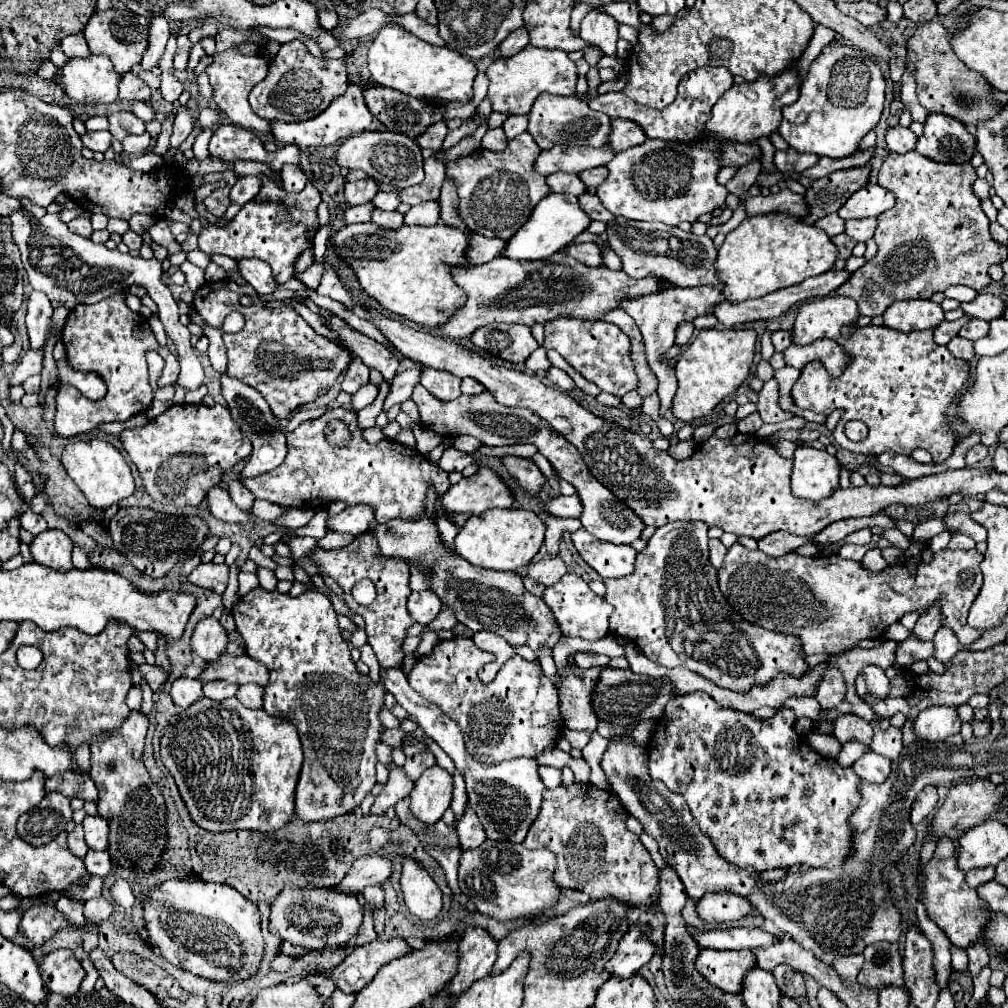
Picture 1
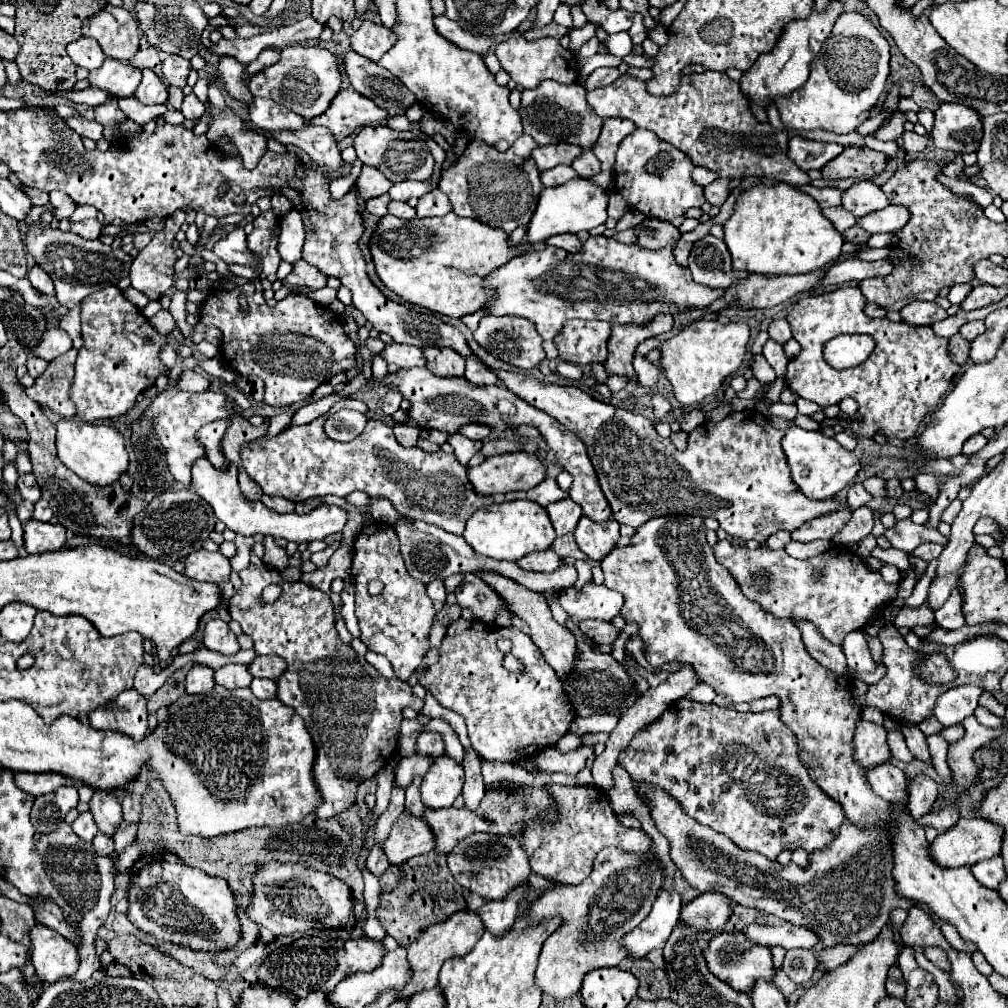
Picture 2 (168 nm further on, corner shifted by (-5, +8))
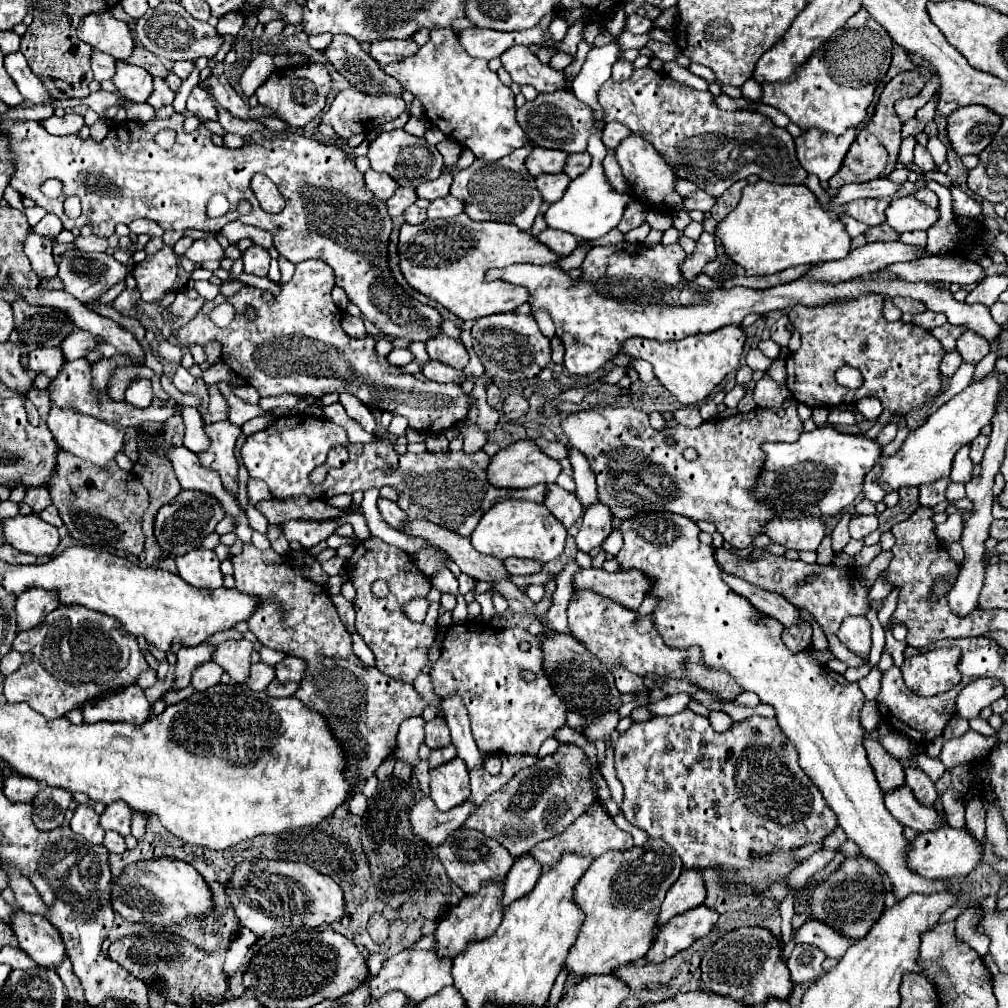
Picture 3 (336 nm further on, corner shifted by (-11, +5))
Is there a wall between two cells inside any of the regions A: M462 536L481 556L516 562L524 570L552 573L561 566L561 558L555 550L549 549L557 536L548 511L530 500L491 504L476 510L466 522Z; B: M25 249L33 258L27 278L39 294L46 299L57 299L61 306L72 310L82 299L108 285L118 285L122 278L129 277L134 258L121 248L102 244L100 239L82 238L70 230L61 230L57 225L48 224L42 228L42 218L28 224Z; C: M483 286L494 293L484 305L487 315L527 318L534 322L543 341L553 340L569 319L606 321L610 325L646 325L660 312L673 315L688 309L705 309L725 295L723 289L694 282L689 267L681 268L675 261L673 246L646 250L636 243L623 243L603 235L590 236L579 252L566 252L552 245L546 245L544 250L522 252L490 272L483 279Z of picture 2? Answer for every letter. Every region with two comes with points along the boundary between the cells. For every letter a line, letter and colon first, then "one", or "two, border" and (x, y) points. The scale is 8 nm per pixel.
A: two, border (548, 549), (526, 553), (517, 563)
B: two, border (32, 263), (34, 262), (39, 265), (49, 275), (53, 284), (55, 298)
C: one

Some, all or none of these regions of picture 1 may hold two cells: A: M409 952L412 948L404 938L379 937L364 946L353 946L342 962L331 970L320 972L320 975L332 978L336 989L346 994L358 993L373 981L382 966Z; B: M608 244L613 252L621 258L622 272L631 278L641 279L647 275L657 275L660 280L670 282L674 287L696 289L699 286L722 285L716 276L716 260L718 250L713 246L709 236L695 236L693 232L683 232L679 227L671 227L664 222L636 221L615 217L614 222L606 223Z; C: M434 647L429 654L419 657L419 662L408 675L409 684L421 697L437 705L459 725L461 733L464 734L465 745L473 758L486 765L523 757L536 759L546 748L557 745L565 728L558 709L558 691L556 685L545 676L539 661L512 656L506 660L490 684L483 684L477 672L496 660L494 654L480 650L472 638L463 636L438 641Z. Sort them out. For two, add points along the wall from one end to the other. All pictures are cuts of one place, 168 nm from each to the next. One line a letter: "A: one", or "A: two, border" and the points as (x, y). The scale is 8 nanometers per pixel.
A: one
B: one
C: one

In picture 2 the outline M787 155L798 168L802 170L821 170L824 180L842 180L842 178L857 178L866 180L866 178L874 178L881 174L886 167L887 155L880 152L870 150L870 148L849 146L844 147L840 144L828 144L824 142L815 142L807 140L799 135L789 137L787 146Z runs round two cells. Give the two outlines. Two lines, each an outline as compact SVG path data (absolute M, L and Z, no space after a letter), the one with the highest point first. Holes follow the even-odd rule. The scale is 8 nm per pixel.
M796 135L789 137L787 155L802 170L821 170L825 164L838 157L844 149L845 147L838 143L815 142Z
M856 145L846 147L838 157L822 167L822 178L831 181L842 178L874 178L885 170L886 156L870 148Z

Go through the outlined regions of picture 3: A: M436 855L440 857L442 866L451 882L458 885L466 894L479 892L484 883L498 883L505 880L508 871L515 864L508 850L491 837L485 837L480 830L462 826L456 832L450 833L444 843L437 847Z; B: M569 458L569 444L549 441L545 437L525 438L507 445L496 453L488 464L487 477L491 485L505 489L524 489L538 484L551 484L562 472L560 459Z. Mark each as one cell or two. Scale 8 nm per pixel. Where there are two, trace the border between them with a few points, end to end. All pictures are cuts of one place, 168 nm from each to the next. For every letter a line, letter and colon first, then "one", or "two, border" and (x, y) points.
A: one
B: two, border (534, 439), (534, 442), (544, 452), (558, 460)

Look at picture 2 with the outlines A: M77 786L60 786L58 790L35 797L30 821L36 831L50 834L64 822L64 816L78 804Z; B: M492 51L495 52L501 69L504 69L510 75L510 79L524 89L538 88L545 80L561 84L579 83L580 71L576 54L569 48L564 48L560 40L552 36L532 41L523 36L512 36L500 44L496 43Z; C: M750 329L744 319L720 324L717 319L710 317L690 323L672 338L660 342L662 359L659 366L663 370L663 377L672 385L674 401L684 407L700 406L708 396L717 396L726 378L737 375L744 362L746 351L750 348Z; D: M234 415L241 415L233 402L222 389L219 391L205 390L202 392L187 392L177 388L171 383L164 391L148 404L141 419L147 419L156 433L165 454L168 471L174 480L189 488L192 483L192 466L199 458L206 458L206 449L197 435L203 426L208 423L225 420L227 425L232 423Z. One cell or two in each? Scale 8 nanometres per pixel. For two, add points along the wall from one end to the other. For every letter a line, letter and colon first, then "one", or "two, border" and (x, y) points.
A: one
B: one
C: one
D: one

